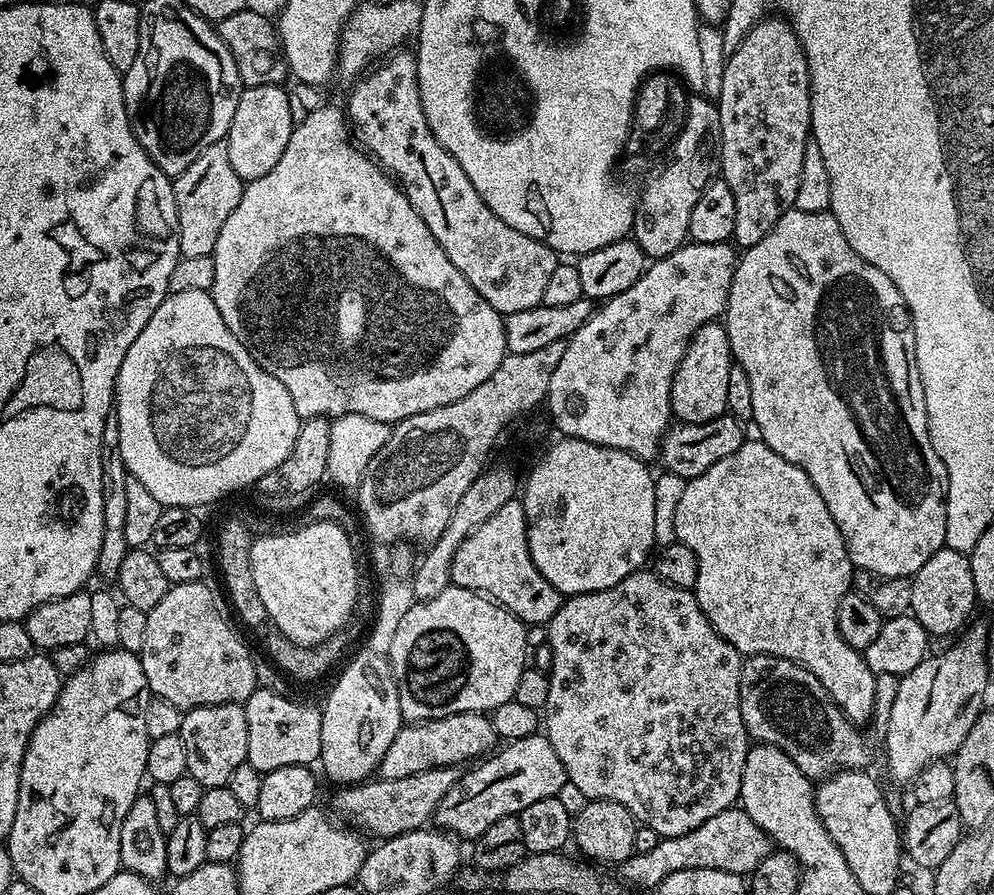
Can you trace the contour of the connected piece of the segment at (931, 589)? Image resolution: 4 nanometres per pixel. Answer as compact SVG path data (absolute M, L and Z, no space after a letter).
M947 546L940 548L930 562L926 562L926 566L922 566L922 570L911 577L911 582L910 612L928 631L929 637L948 636L956 631L959 633L973 619L972 611L978 608L978 601L974 590L974 574L970 574L970 562L965 553Z

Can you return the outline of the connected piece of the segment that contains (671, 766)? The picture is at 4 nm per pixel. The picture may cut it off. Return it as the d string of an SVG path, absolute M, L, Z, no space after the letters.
M652 570L632 572L606 590L567 597L558 614L554 614L546 626L546 632L546 643L553 652L553 664L547 671L550 698L542 709L542 732L562 762L567 783L578 786L588 800L609 800L626 806L637 822L650 826L650 830L658 830L661 838L690 834L690 830L702 826L702 822L714 818L714 814L722 814L722 810L739 801L742 770L750 747L748 727L742 722L741 710L741 666L744 660L740 652L722 639L714 626L710 626L706 614L702 614L698 606L695 591L661 580Z

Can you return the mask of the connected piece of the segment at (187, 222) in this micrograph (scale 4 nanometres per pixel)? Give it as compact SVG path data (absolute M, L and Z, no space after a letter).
M224 140L214 142L214 146L206 146L182 174L172 180L174 202L178 210L178 246L180 255L186 258L206 258L211 256L214 246L218 246L218 234L222 234L222 226L234 206L238 206L238 198L242 198L245 181L234 174L234 165L230 163L230 150Z

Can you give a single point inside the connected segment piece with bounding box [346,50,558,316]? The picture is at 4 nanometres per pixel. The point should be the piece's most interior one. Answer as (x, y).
(511, 270)

